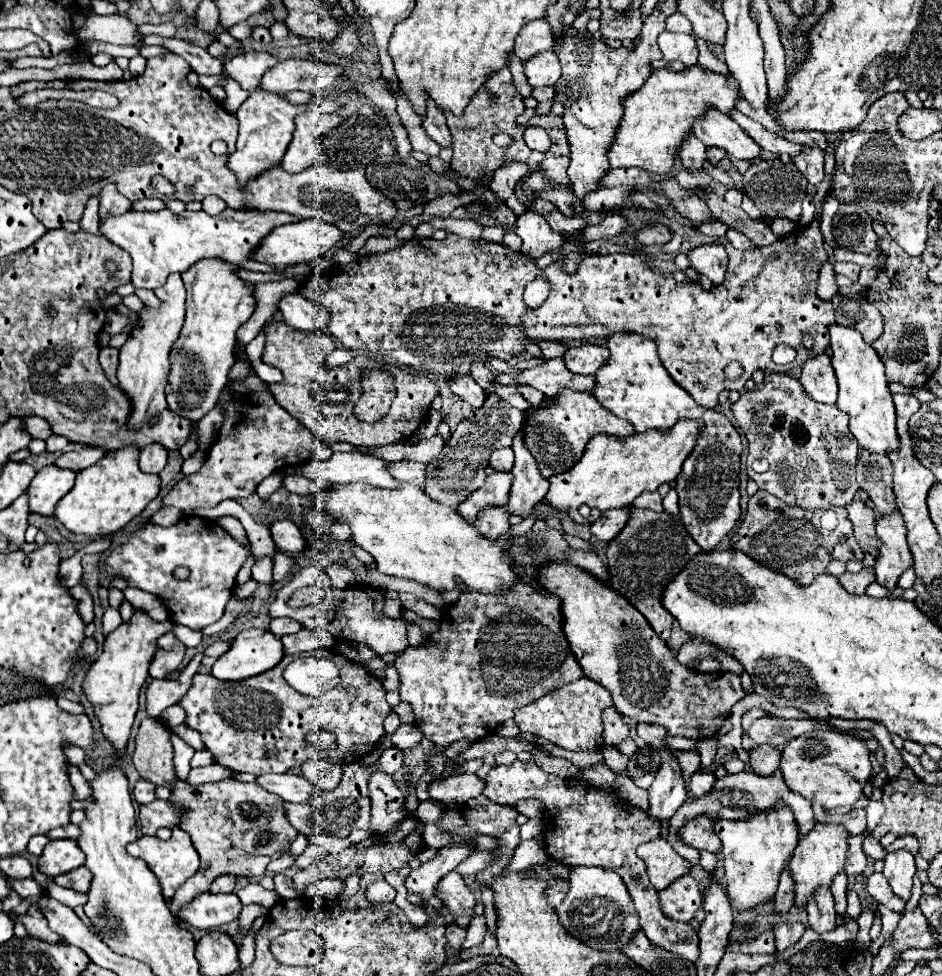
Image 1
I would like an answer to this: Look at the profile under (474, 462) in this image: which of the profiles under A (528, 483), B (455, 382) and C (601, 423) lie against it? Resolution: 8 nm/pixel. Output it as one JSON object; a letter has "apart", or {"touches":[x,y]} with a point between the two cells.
{"A":{"touches":[514,436]},"B":{"touches":[482,402]},"C":{"touches":[525,418]}}

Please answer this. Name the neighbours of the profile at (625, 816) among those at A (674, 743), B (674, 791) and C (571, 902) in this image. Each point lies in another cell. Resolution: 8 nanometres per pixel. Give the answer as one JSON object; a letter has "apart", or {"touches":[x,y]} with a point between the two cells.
{"A":"apart","B":{"touches":[652,818]},"C":{"touches":[624,885]}}

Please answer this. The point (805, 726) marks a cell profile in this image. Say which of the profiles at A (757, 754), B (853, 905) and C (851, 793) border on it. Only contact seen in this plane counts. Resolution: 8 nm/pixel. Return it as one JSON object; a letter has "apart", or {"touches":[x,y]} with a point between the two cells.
{"A":{"touches":[770,743]},"B":"apart","C":{"touches":[802,735]}}

